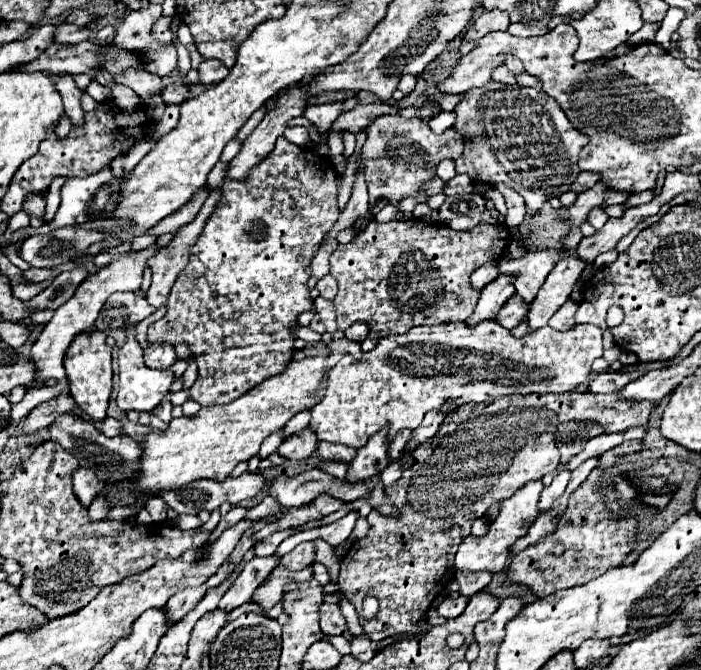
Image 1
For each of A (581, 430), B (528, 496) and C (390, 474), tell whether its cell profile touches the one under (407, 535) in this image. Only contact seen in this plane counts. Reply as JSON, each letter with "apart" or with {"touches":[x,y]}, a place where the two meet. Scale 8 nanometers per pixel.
{"A":{"touches":[572,420]},"B":{"touches":[520,488]},"C":{"touches":[399,477]}}

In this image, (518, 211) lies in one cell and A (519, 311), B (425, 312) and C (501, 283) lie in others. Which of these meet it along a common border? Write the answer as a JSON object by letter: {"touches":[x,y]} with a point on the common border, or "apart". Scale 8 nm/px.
{"A":"apart","B":{"touches":[506,226]},"C":"apart"}

